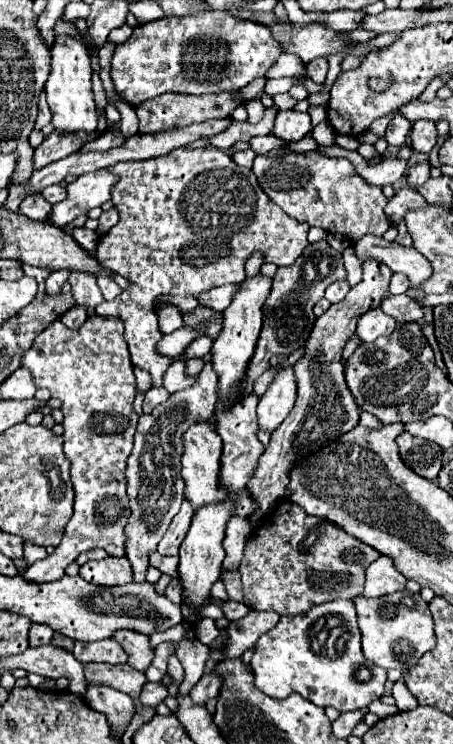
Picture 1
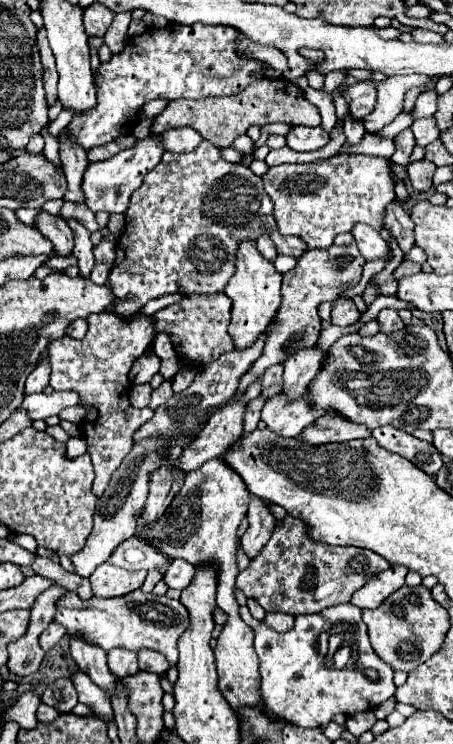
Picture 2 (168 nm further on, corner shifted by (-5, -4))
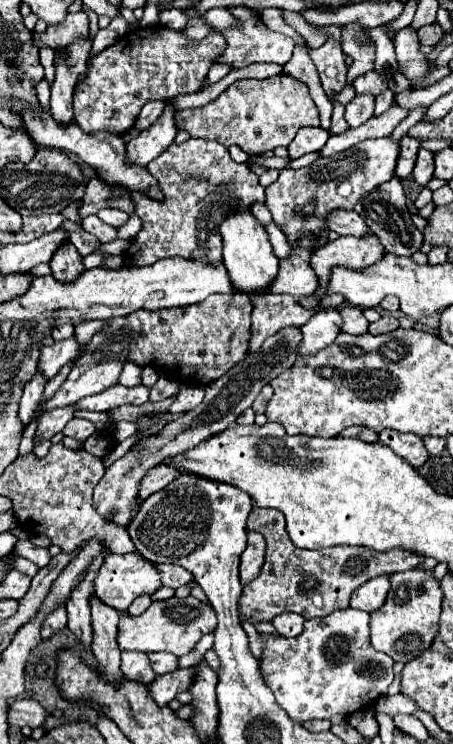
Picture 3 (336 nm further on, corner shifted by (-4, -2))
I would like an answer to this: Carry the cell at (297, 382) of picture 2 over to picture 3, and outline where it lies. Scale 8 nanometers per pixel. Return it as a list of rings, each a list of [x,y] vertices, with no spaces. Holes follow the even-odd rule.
[[[325,308],[313,314],[311,320],[305,326],[301,326],[303,342],[299,346],[299,356],[305,356],[305,354],[313,356],[315,352],[327,348],[341,332],[341,326],[343,326],[343,320],[337,308]]]

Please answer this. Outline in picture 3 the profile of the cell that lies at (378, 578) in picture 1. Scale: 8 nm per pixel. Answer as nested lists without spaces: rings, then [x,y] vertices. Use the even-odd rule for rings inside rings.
[[[387,576],[373,578],[373,580],[365,582],[359,590],[355,590],[355,594],[351,594],[351,608],[365,610],[371,614],[383,606],[387,590],[389,590]]]

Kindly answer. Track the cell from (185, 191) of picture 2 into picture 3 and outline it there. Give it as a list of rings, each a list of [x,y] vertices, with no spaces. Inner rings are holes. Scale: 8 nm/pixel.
[[[189,138],[183,144],[171,144],[147,166],[147,170],[159,180],[165,200],[155,202],[145,194],[131,194],[137,204],[135,214],[143,220],[141,232],[127,250],[135,266],[153,264],[167,256],[219,262],[223,246],[217,228],[221,220],[235,206],[247,208],[255,200],[265,200],[265,188],[259,184],[253,170],[233,162],[227,148],[219,142]]]

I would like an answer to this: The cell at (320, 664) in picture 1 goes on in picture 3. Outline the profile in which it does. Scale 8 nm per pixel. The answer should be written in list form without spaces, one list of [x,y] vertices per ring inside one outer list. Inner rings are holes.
[[[335,610],[333,614],[325,618],[315,618],[305,622],[305,630],[297,638],[285,638],[285,636],[263,636],[265,650],[263,650],[263,664],[261,672],[265,678],[265,684],[275,694],[279,706],[289,714],[295,722],[305,720],[329,720],[333,714],[353,714],[357,710],[363,710],[389,688],[393,682],[393,660],[377,652],[369,642],[369,614],[363,610]]]

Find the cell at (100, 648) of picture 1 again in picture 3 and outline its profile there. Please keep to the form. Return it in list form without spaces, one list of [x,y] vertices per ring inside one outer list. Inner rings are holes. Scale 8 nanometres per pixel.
[[[121,652],[121,672],[141,684],[151,684],[157,676],[151,670],[151,662],[147,654],[139,654],[139,652]]]

